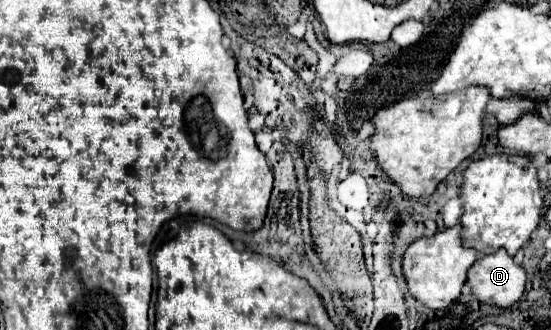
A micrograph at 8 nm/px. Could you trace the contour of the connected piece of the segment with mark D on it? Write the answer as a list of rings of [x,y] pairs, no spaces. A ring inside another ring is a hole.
[[[504,249],[478,257],[468,269],[468,283],[476,299],[498,307],[510,307],[516,303],[524,293],[526,279],[526,269]]]

